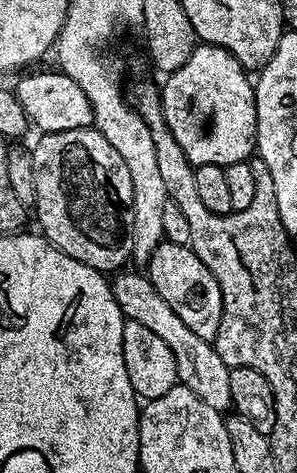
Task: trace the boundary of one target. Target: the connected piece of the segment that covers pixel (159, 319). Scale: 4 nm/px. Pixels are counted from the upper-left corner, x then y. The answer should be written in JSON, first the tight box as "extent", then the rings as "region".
{"extent":[111,269,233,413],"region":[[[125,269],[114,274],[111,279],[115,301],[119,301],[121,312],[125,314],[126,319],[139,321],[139,325],[153,330],[166,343],[167,349],[171,349],[171,353],[175,353],[175,369],[180,386],[191,389],[191,393],[195,393],[203,401],[207,401],[207,405],[211,405],[211,409],[222,413],[228,412],[233,406],[230,367],[225,364],[223,357],[219,357],[216,346],[210,340],[191,333],[191,329],[187,329],[187,325],[183,325],[183,321],[179,321],[179,317],[175,317],[175,309],[171,309],[171,305],[167,305],[167,301],[163,301],[163,297],[159,297],[155,285],[151,285],[148,274],[141,272],[140,275],[137,271],[129,270]]]}

